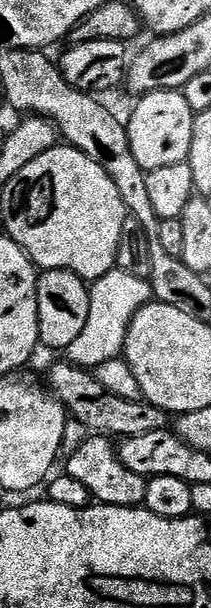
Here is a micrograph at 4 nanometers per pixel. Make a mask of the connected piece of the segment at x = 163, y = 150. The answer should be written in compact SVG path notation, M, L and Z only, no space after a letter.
M155 90L138 99L131 119L126 119L129 144L137 164L145 171L153 168L165 168L168 164L181 164L191 157L193 144L193 124L195 113L189 108L185 96L177 90Z

